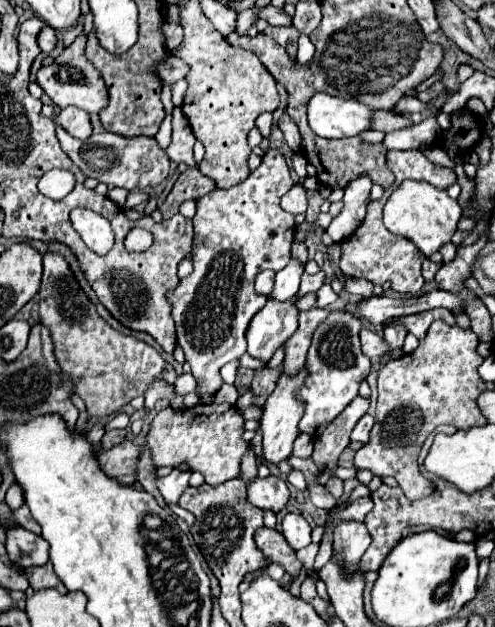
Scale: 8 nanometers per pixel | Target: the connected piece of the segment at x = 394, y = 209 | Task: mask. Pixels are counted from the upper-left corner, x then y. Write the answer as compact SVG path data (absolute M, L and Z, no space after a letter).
M404 180L398 186L398 190L392 192L384 206L384 226L394 234L412 240L418 246L418 250L424 252L426 256L438 252L440 246L452 240L460 216L462 216L460 204L452 200L444 190L436 190L432 184L416 180Z

